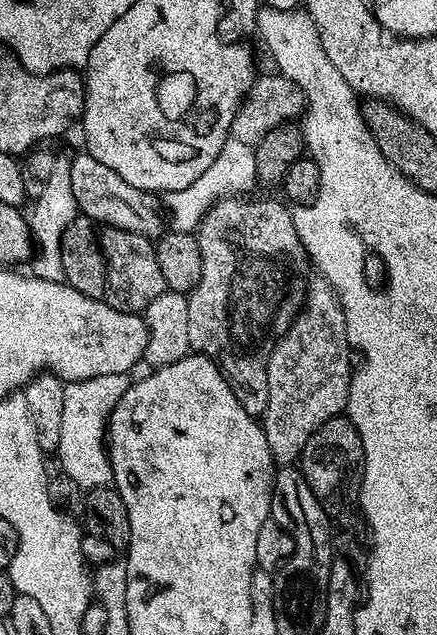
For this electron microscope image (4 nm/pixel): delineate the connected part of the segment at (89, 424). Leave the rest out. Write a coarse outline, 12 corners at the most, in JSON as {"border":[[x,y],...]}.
{"border":[[121,373],[67,383],[57,450],[84,492],[112,486],[107,421]]}

